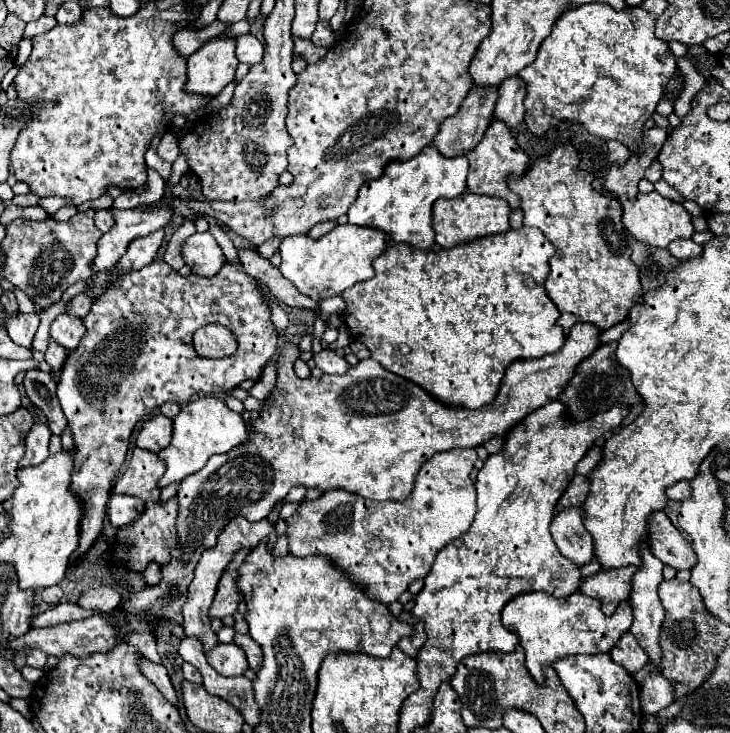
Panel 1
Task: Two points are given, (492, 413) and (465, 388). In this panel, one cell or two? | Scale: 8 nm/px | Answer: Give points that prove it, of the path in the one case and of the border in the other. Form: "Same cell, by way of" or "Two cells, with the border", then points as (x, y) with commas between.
Two cells, with the border (441, 401), (444, 402), (444, 405), (474, 410), (488, 405), (489, 402), (494, 400), (494, 397), (497, 397), (500, 383)

